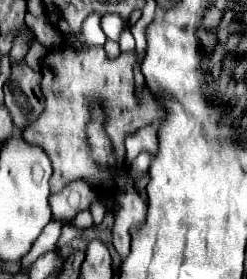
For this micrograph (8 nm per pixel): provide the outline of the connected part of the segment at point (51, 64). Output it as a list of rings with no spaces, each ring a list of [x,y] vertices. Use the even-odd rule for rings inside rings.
[[[69,46],[53,48],[43,58],[41,90],[45,94],[45,110],[35,122],[23,128],[23,138],[41,146],[49,156],[53,164],[51,192],[59,192],[71,180],[85,180],[111,192],[111,184],[107,178],[103,178],[107,170],[95,166],[95,162],[91,162],[91,154],[87,154],[87,118],[91,98],[99,98],[103,102],[103,110],[107,110],[107,126],[103,130],[107,130],[107,136],[115,146],[115,158],[119,158],[119,162],[125,160],[125,138],[163,116],[159,100],[155,94],[151,94],[151,90],[147,90],[147,86],[143,86],[141,94],[135,92],[135,62],[137,52],[125,52],[115,60],[109,60],[103,48],[75,52]]]

